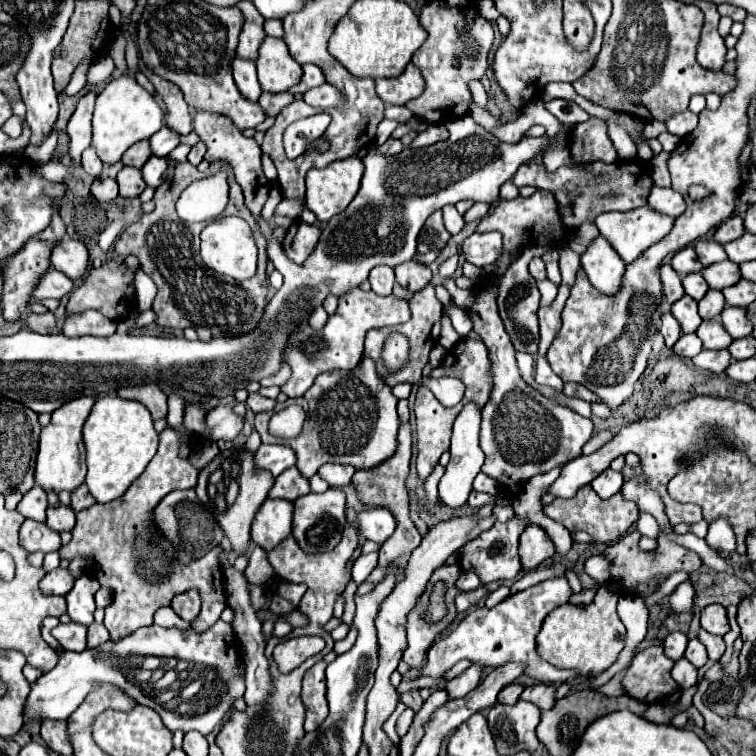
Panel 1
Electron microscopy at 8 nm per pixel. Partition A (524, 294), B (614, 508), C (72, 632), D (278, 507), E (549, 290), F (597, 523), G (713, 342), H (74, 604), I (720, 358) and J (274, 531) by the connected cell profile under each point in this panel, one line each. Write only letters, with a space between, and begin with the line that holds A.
A
B F
C
D J
E
G
H
I

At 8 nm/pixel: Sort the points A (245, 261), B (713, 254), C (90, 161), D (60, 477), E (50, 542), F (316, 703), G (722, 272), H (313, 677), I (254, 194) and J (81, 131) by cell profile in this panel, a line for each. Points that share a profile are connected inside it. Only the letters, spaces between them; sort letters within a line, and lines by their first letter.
A
B
C
D
E
F H
G
I
J

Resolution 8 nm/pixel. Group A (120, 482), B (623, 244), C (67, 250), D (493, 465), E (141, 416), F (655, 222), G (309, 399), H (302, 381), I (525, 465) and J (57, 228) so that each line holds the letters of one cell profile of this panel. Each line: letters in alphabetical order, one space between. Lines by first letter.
A E
B F
C
D I
G
H
J

